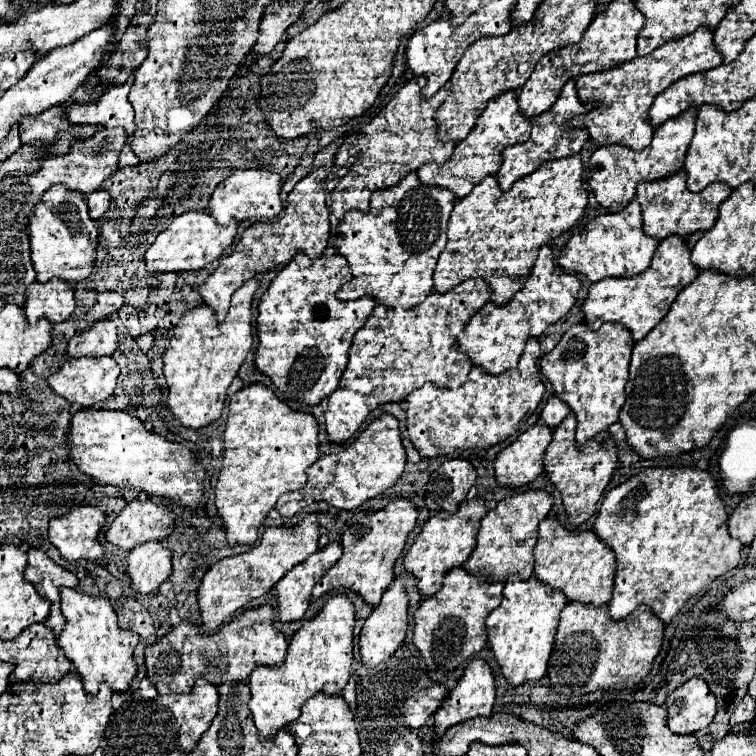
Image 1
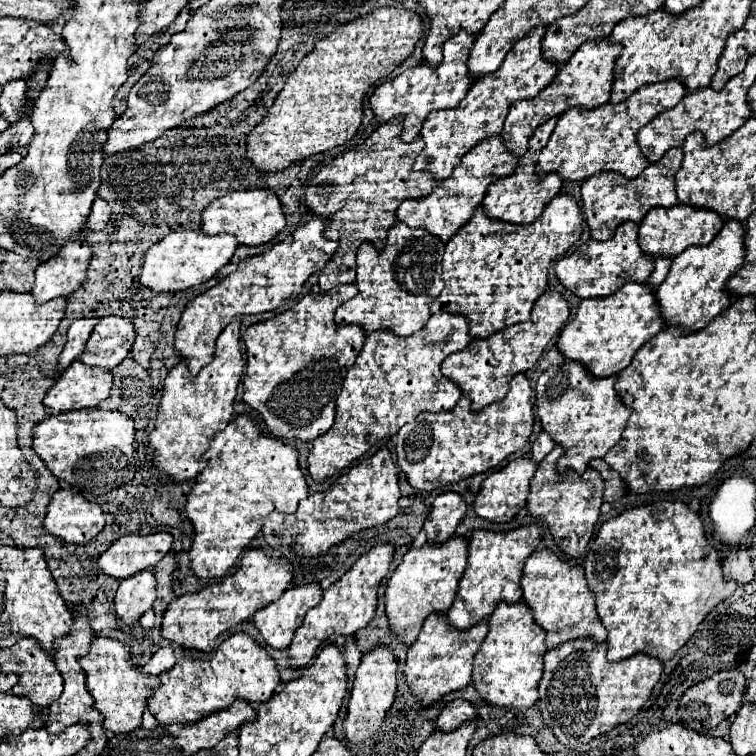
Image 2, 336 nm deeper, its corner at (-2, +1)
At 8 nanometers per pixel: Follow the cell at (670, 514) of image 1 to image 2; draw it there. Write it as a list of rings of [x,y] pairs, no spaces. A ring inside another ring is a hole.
[[[674,501],[636,507],[606,521],[586,553],[584,575],[608,629],[608,661],[614,663],[636,653],[670,661],[706,615],[738,587],[724,581],[720,557],[708,545],[702,519]]]

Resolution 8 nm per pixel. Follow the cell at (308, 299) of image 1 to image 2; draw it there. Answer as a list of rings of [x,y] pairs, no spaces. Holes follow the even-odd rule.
[[[356,283],[340,285],[330,293],[308,293],[304,295],[298,305],[290,311],[276,315],[270,321],[262,321],[250,325],[244,333],[246,343],[246,377],[244,377],[244,395],[242,401],[256,409],[266,423],[266,429],[278,439],[298,439],[298,441],[314,441],[316,437],[324,435],[334,423],[334,407],[336,397],[342,391],[342,383],[346,371],[354,365],[362,345],[364,345],[364,329],[358,325],[344,325],[336,327],[334,313],[340,303],[352,299],[358,293]]]

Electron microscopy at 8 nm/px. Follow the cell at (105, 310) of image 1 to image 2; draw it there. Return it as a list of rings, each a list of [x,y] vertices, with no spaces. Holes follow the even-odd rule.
[[[76,319],[70,329],[68,329],[68,341],[66,341],[66,347],[64,351],[60,353],[60,359],[58,359],[58,367],[54,371],[54,377],[58,377],[72,361],[80,359],[80,355],[84,353],[84,347],[86,347],[86,341],[90,339],[90,333],[94,329],[94,325],[98,323],[98,319]]]

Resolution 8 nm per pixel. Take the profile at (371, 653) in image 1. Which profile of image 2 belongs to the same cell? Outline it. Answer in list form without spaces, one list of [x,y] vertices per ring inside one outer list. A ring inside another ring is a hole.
[[[380,645],[374,651],[370,651],[368,655],[362,657],[362,663],[356,671],[356,679],[354,679],[354,687],[350,693],[350,701],[348,701],[348,709],[346,709],[346,719],[344,719],[344,737],[350,743],[364,743],[366,739],[370,739],[380,725],[384,723],[384,717],[388,713],[388,709],[394,703],[396,697],[396,659],[394,653]]]

